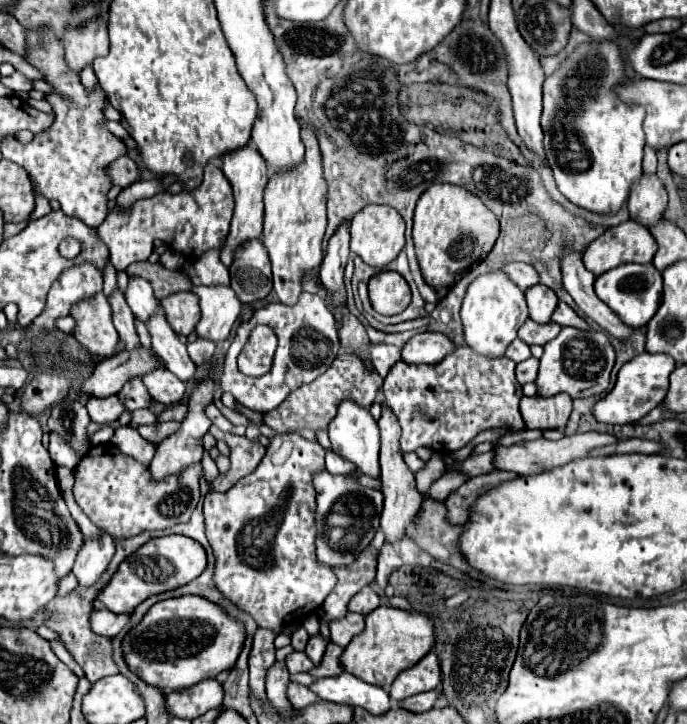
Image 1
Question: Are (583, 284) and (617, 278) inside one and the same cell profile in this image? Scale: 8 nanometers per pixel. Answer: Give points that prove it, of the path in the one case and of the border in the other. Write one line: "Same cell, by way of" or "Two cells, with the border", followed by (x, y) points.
Two cells, with the border (596, 277), (594, 283), (595, 294), (627, 326), (632, 326), (634, 329)

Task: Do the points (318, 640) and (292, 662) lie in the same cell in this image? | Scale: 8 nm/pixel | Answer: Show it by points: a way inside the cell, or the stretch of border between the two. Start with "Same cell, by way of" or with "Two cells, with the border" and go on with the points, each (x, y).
Two cells, with the border (304, 651), (307, 653), (307, 656), (309, 656), (310, 661), (313, 661), (314, 665)

